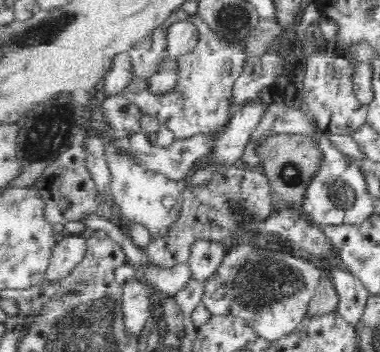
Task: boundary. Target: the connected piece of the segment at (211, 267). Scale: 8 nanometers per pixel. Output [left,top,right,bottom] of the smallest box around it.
[188,242,227,285]

